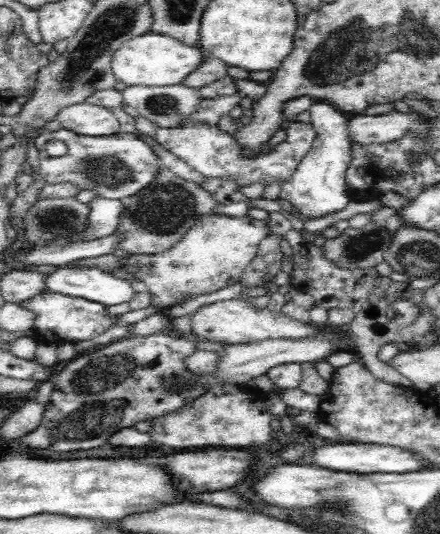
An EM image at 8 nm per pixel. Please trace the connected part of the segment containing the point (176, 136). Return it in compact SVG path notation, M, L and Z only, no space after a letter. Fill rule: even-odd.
M293 121L285 129L286 139L276 145L268 153L261 153L257 157L242 157L238 153L233 136L207 122L193 122L174 128L156 128L156 141L179 159L187 162L189 167L199 171L205 177L235 178L242 186L265 181L271 183L283 183L291 177L298 163L305 157L315 137L310 123Z

